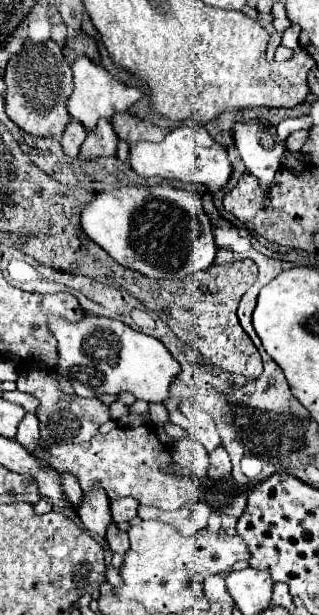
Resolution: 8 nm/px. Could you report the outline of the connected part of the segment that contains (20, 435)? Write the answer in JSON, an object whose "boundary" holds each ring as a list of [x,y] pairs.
{"boundary":[[[27,413],[23,417],[23,421],[19,423],[19,431],[17,431],[17,441],[27,449],[27,451],[33,451],[33,453],[39,453],[43,447],[41,447],[41,441],[39,441],[39,423],[37,423],[37,417],[35,413]]]}

